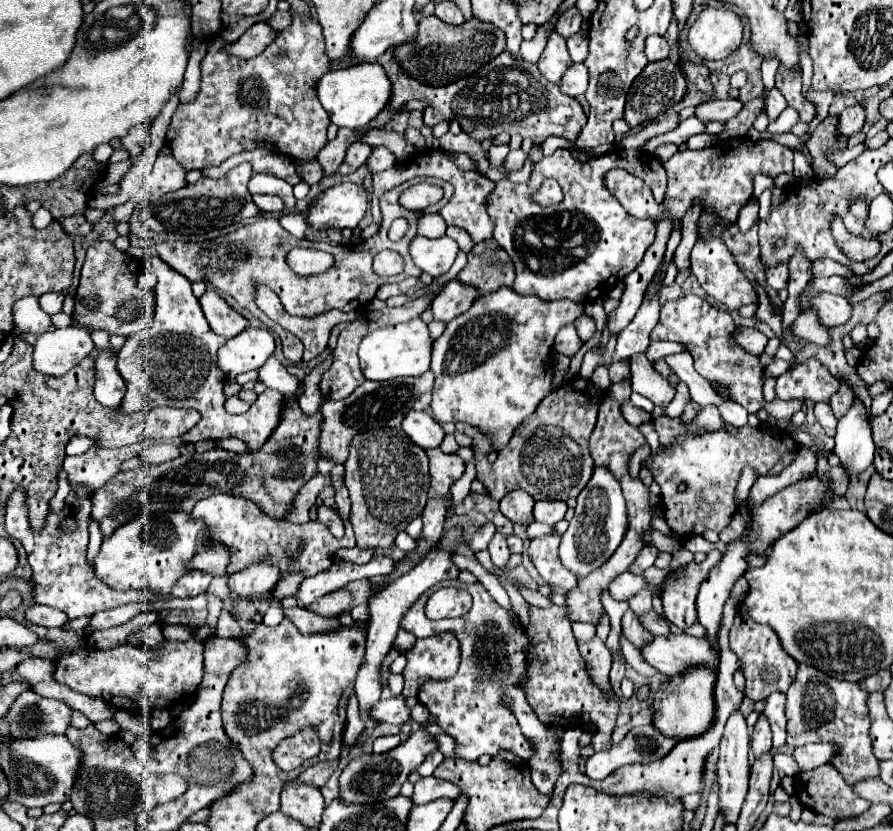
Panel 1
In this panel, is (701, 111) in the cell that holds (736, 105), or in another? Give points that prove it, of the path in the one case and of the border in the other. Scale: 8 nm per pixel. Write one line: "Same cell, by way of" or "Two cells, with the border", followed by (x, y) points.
Same cell, by way of (714, 107)

